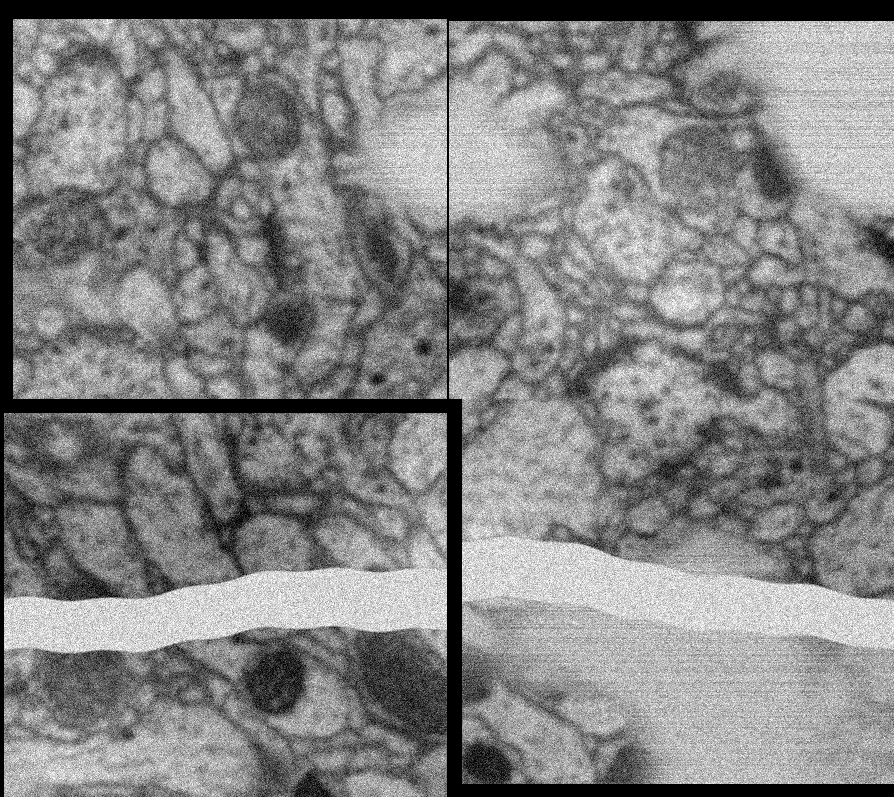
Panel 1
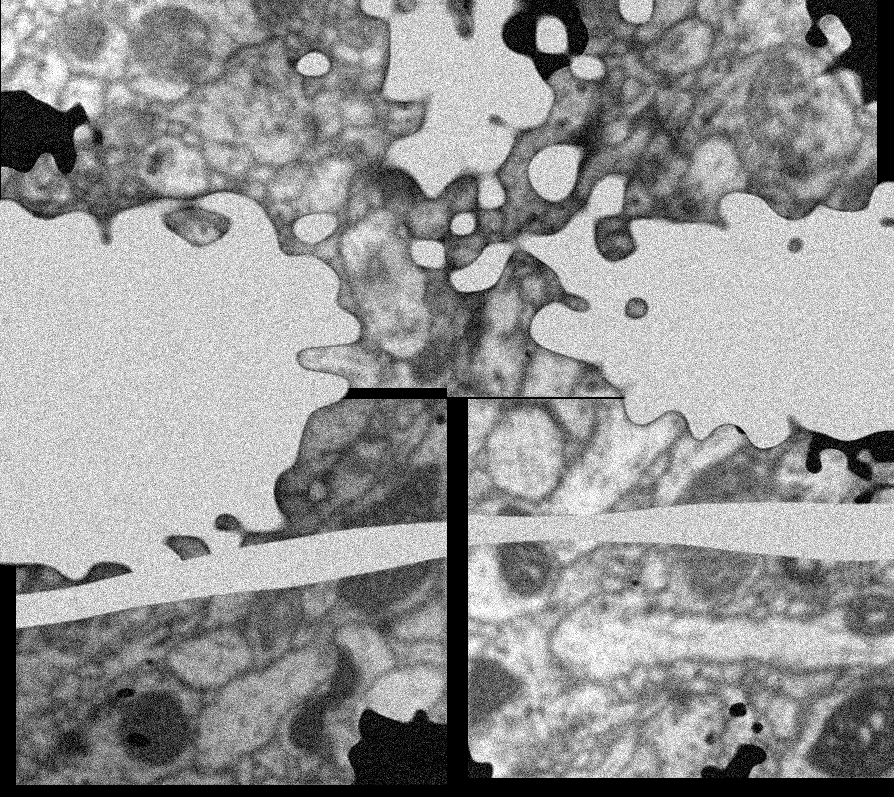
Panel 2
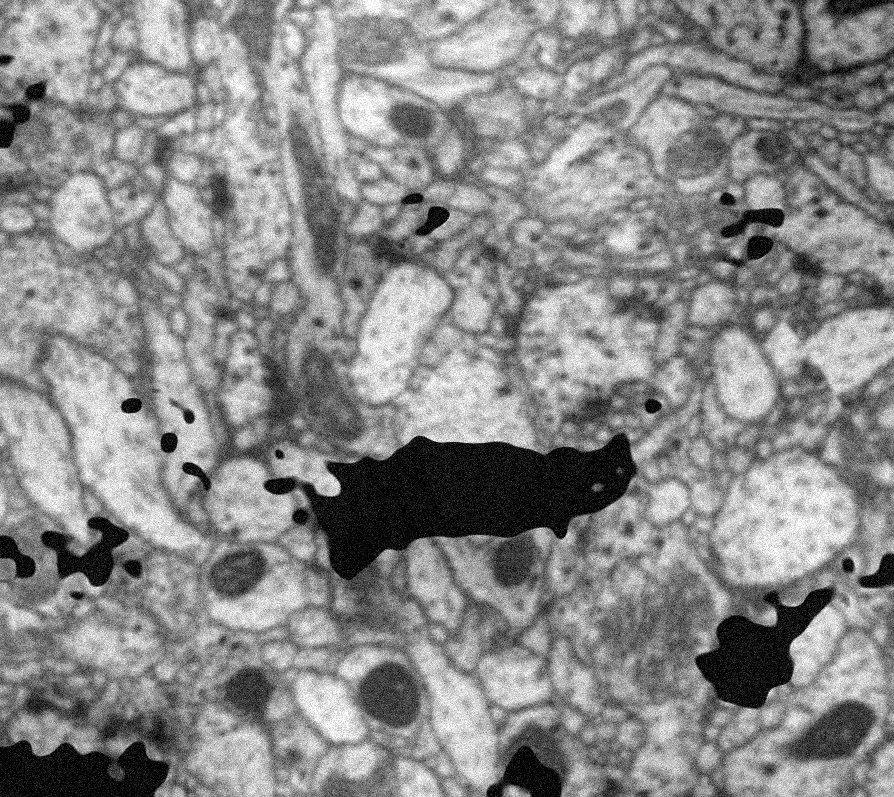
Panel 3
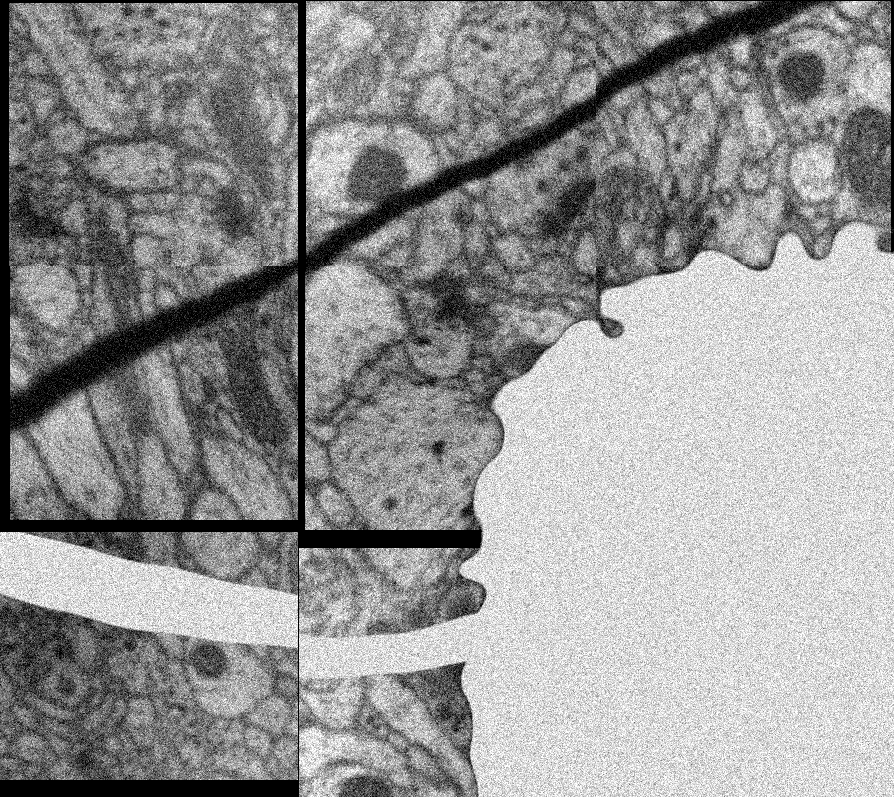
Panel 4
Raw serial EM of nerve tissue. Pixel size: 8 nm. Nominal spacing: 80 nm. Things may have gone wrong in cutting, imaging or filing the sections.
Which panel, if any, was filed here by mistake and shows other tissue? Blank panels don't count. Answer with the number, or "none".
none

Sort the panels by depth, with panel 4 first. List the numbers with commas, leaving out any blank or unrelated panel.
4, 3, 2, 1

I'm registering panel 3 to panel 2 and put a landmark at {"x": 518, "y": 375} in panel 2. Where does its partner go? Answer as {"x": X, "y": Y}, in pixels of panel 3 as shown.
{"x": 216, "y": 409}

